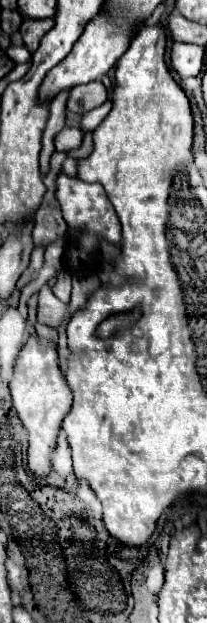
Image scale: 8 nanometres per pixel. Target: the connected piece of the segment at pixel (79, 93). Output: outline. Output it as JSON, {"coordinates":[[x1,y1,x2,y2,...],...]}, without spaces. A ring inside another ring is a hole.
{"coordinates":[[102,81,78,85,78,87,70,89,68,109,74,113,86,113,94,107,100,107,106,99,108,99,108,91,106,91]]}

